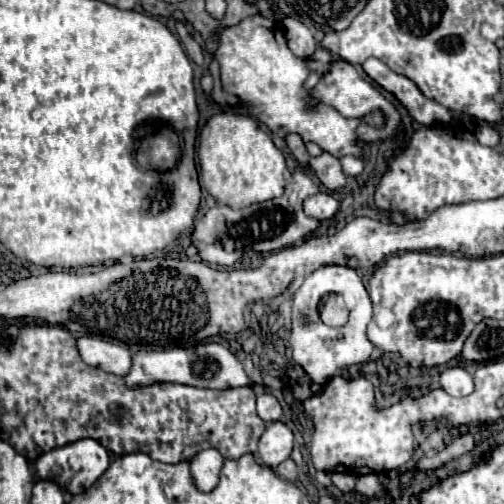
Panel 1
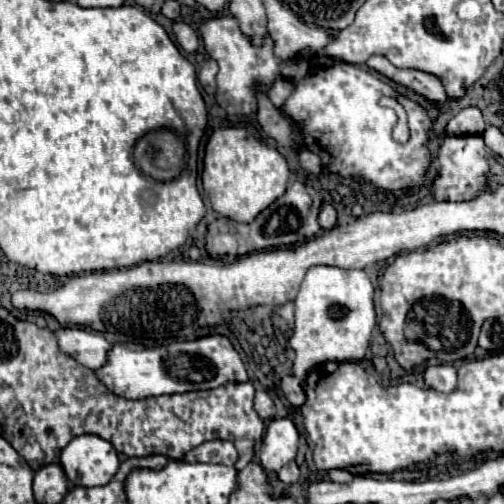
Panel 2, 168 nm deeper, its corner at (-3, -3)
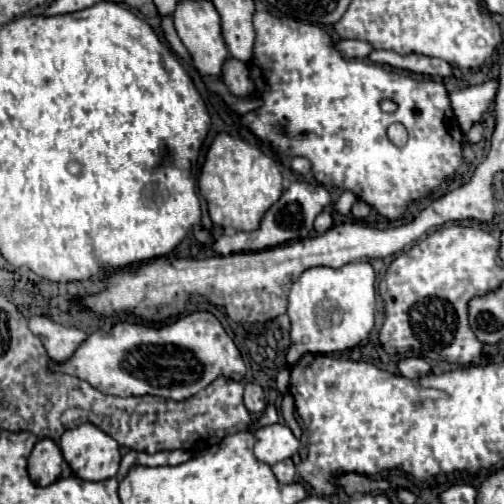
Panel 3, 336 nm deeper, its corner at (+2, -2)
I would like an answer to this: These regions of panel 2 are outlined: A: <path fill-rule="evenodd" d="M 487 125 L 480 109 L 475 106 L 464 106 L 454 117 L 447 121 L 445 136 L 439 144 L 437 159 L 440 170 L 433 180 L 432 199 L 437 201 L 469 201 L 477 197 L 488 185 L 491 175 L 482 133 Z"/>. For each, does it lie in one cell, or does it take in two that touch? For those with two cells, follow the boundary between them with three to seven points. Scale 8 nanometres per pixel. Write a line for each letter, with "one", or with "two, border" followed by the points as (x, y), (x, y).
A: two, border (445, 135), (479, 134), (481, 136)

